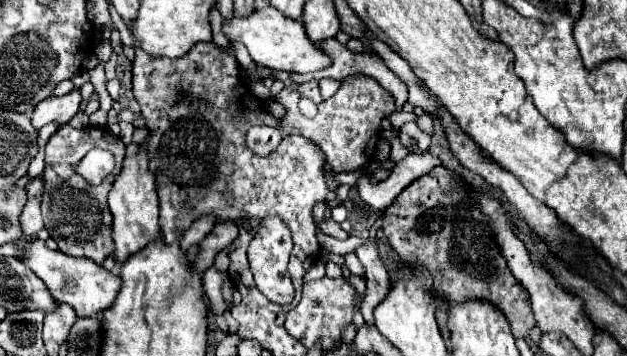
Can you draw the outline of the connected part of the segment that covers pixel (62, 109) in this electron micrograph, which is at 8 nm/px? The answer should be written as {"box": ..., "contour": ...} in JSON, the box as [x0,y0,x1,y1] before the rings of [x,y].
{"box":[32,91,80,129],"contour":[[[80,91],[66,93],[62,97],[50,97],[38,103],[38,107],[32,113],[32,127],[42,129],[48,123],[58,123],[66,125],[80,109]]]}

